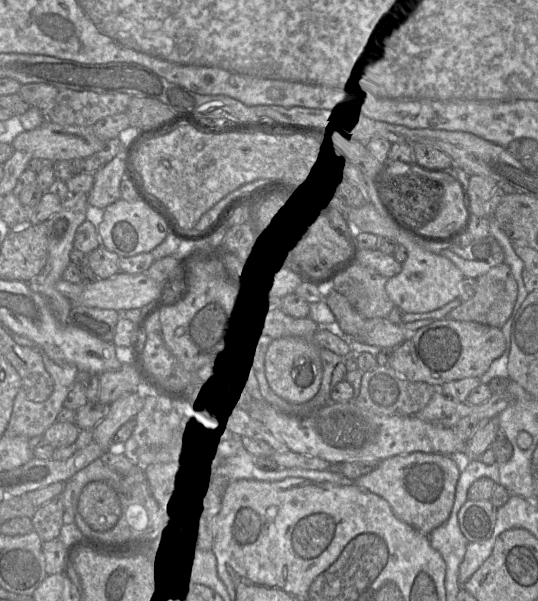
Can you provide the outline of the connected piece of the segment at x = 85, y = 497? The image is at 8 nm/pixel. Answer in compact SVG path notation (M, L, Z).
M91 482L80 494L77 512L92 530L104 532L117 524L122 509L112 487L104 482Z

